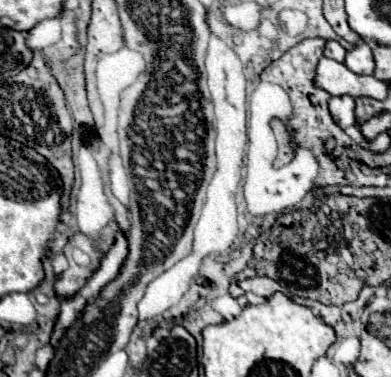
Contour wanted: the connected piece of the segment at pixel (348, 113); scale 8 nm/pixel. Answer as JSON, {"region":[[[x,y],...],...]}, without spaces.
{"region":[[[348,96],[330,98],[330,114],[340,128],[348,128],[348,126],[356,124],[356,120],[354,120],[354,98],[348,98]]]}

